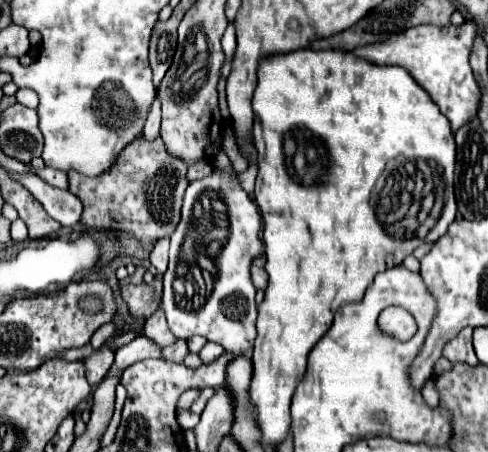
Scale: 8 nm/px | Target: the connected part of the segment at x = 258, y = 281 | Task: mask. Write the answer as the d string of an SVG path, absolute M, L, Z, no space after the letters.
M260 254L260 256L254 258L254 262L252 262L252 266L250 266L250 272L252 272L252 282L254 282L254 286L264 290L266 284L268 284L268 274L266 274L266 270L264 270L264 254Z

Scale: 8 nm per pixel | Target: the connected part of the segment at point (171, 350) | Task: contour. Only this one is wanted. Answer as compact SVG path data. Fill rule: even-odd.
M178 338L174 344L170 344L170 346L164 348L164 358L170 360L170 362L182 364L182 360L184 360L186 354L188 354L188 342L182 340L182 338Z

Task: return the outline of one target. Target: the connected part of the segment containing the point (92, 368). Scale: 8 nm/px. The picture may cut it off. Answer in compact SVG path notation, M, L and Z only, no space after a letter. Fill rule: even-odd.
M100 348L96 354L84 358L84 364L86 364L86 378L92 386L96 386L104 374L108 372L108 368L112 366L114 362L114 352L110 352L108 348Z

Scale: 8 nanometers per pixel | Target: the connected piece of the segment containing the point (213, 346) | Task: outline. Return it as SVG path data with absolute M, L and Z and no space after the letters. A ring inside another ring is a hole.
M206 342L204 348L200 350L200 358L202 358L202 362L212 362L212 358L218 358L222 352L224 352L224 348L220 348L220 344Z

